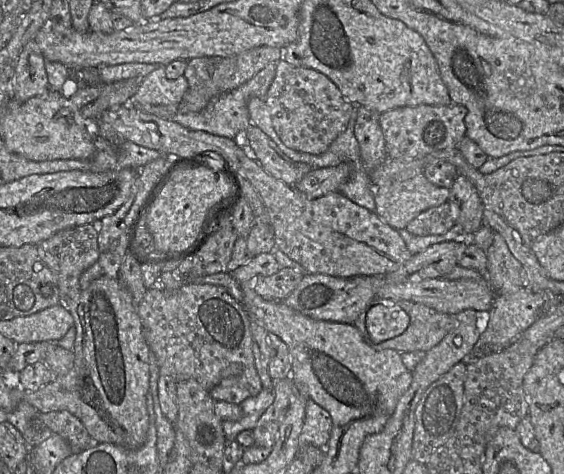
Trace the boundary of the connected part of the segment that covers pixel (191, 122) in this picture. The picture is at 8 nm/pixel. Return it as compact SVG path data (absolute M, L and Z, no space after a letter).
M270 63L248 82L239 88L213 99L205 109L197 113L178 112L171 120L194 131L204 131L213 135L234 139L242 148L245 147L243 135L250 126L248 101L251 98L264 99L276 74L276 64Z

